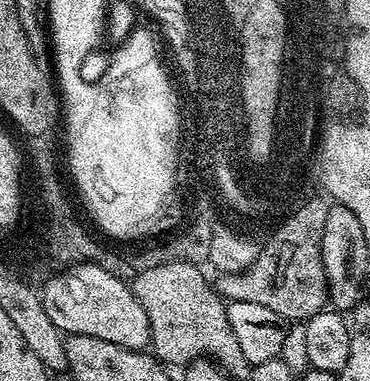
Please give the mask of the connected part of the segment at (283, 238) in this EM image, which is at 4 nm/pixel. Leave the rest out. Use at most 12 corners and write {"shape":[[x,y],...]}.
{"shape":[[329,205],[299,209],[248,274],[214,285],[285,320],[328,297],[322,227]]}

